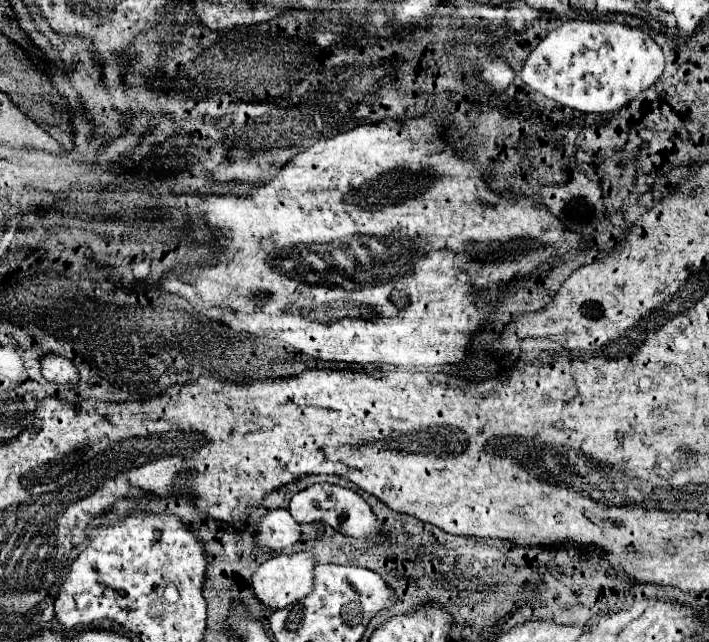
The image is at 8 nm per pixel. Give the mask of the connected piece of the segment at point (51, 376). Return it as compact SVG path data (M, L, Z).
M56 354L42 356L40 372L52 384L60 384L60 386L68 386L68 388L78 388L80 386L78 368L74 366L74 362L70 362L64 356L56 356Z

